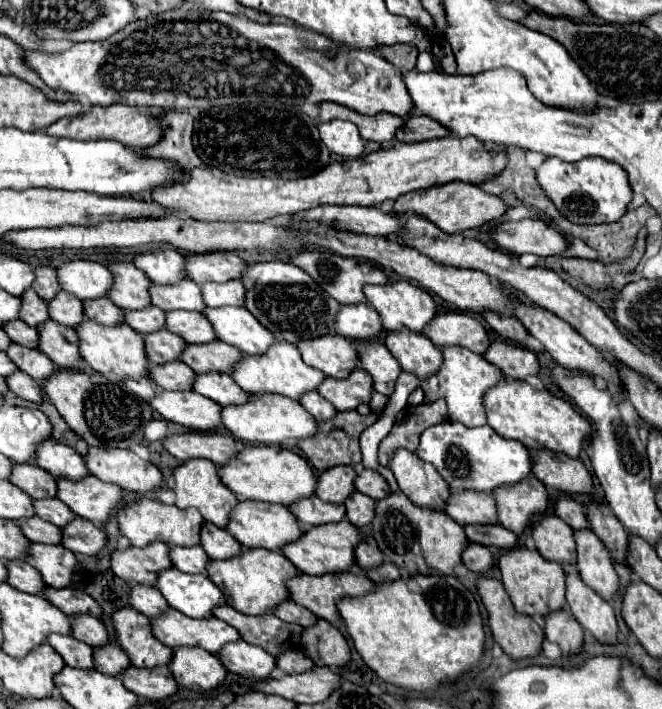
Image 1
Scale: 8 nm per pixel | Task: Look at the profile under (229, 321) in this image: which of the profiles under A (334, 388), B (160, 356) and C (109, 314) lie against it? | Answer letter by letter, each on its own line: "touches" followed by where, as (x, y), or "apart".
A: apart
B: apart
C: apart

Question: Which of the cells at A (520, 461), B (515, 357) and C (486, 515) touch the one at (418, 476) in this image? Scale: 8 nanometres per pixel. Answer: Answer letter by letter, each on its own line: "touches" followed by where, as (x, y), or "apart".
A: touches (435, 469)
B: apart
C: touches (448, 502)

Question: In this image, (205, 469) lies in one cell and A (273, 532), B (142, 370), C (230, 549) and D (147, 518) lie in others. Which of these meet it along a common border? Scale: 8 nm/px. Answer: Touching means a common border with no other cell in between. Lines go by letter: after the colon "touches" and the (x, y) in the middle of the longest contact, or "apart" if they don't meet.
A: touches (231, 514)
B: apart
C: touches (215, 525)
D: touches (192, 507)

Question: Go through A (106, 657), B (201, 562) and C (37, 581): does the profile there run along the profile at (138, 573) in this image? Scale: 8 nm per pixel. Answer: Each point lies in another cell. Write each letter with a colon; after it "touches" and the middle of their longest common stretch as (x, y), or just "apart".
A: apart
B: touches (170, 557)
C: apart

